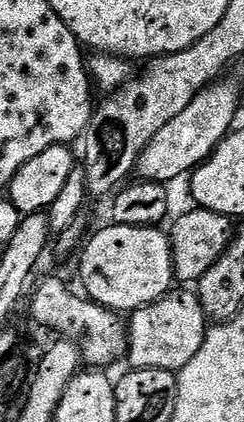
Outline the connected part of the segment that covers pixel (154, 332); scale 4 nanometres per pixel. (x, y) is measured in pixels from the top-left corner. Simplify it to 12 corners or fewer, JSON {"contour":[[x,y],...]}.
{"contour":[[171,289],[128,319],[128,363],[179,372],[208,320],[197,294]]}

